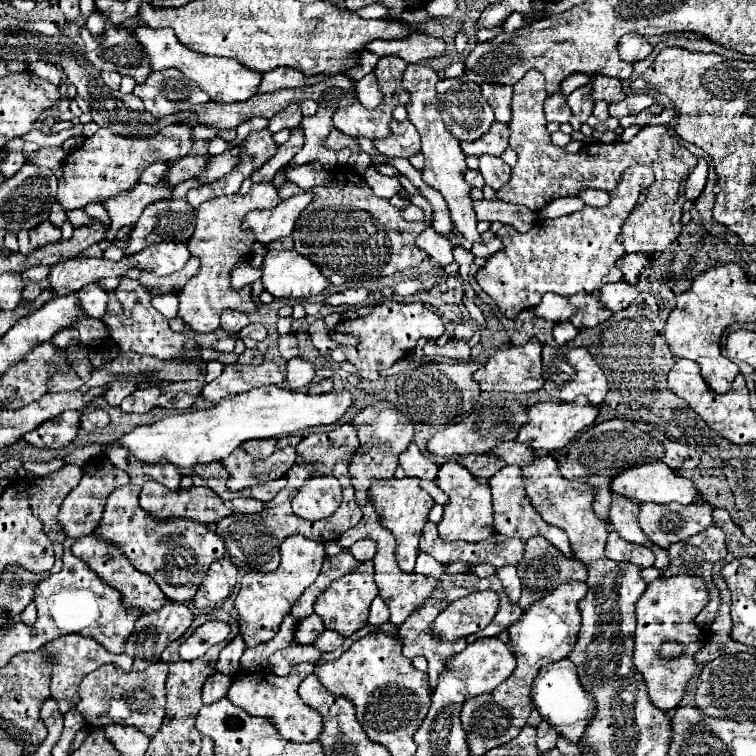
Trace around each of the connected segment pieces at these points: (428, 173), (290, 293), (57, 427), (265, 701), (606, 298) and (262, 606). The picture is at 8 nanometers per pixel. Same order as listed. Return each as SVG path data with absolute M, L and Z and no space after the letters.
M407 65L405 73L403 73L403 87L411 93L411 101L407 105L409 111L409 121L415 125L415 129L421 135L421 151L425 155L425 167L423 167L423 181L427 185L431 185L433 189L441 191L441 195L447 201L447 207L451 211L451 221L455 225L455 229L459 233L463 233L469 241L481 241L475 225L477 225L477 217L475 211L471 211L471 185L465 183L463 173L467 171L465 165L465 155L459 147L459 141L445 129L445 123L439 115L437 109L437 91L435 91L435 83L437 83L437 73L433 67L429 65Z
M269 251L261 265L261 283L275 299L307 299L329 287L321 271L297 251Z
M65 411L59 419L49 419L29 431L23 439L37 449L63 449L67 447L81 429L81 411Z
M299 665L295 669L291 669L289 675L285 677L279 677L279 675L273 675L273 671L269 669L263 669L263 671L255 671L255 673L237 673L233 677L233 683L229 687L229 693L227 697L231 699L233 705L241 707L243 711L247 711L249 715L259 715L259 717L269 717L275 727L279 729L279 733L289 739L289 741L299 741L299 743L305 743L305 741L315 741L321 733L321 715L311 709L311 707L305 707L303 699L299 697L297 689L299 689L299 683L309 675L313 673L313 667L311 665Z
M619 281L615 285L603 285L601 291L599 291L599 299L603 299L605 307L611 311L611 313L617 313L621 309L625 309L635 297L637 297L637 289Z
M301 535L287 537L281 543L279 551L281 551L279 567L271 573L261 573L255 569L247 571L241 581L241 589L235 597L235 609L239 613L241 635L247 647L255 647L263 641L269 641L273 635L277 635L279 623L289 613L293 603L303 595L303 591L317 579L323 559L325 559L323 543L315 543Z

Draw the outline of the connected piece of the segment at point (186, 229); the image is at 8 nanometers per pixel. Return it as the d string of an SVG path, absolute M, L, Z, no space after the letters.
M183 199L155 201L147 205L131 229L125 255L133 255L163 241L187 241L195 229L195 219L197 211Z

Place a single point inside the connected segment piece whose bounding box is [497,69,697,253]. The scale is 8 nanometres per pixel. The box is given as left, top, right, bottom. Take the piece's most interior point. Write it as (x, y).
(544, 171)

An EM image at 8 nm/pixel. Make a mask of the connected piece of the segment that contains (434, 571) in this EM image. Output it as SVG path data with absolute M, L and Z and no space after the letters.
M419 553L417 555L417 565L415 571L423 573L423 575L433 575L433 577L441 577L445 573L461 573L465 571L465 563L449 563L449 565L441 565L435 559L431 559L431 555L427 553Z

